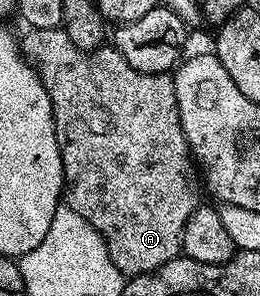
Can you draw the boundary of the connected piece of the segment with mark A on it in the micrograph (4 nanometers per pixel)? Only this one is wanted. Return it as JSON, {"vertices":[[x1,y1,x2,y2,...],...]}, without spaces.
{"vertices":[[55,27,54,29,31,29,27,34,28,36,22,39,24,58,36,70,36,75,42,81,42,85,52,102,52,120,56,126,56,136,58,137,60,156,62,157,67,206,72,208,75,215,81,215,101,235,106,249,121,275,131,277,156,271,159,267,166,265,171,259,177,258,181,254,182,233,186,229,186,221,190,221,190,213,194,213,202,203,198,171,194,166,194,156,188,149,188,142,184,136,182,121,178,113,175,78,168,73,151,75,134,69,134,65,130,65,130,61,126,61,126,57,122,57,122,53,112,45,102,46,97,51,78,49,78,45,74,45,74,41,70,41,68,34,60,27]]}

